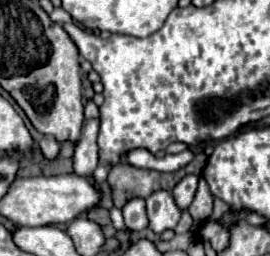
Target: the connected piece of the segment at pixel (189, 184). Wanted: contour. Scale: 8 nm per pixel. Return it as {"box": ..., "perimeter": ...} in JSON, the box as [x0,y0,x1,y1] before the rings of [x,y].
{"box":[173,175,199,209],"perimeter":[[[185,175],[173,189],[173,197],[175,197],[175,203],[181,207],[181,209],[187,209],[197,193],[197,183],[199,183],[199,177],[197,175]]]}

